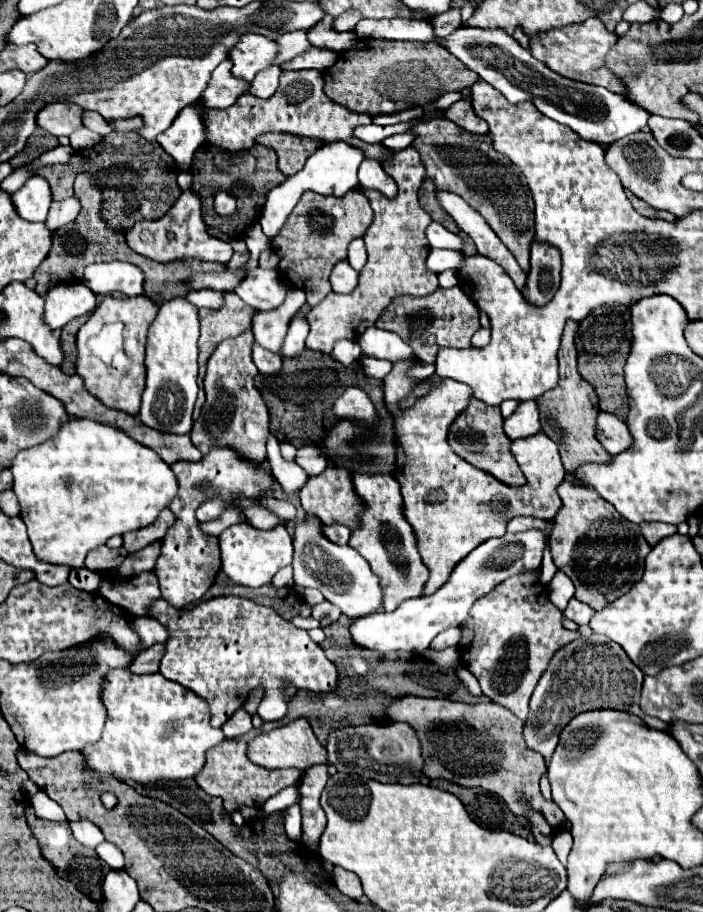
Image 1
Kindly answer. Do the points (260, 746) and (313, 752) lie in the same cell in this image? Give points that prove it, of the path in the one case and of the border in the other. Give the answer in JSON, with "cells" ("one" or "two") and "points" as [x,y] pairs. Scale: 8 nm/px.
{"cells":"one","points":[[287,748]]}

